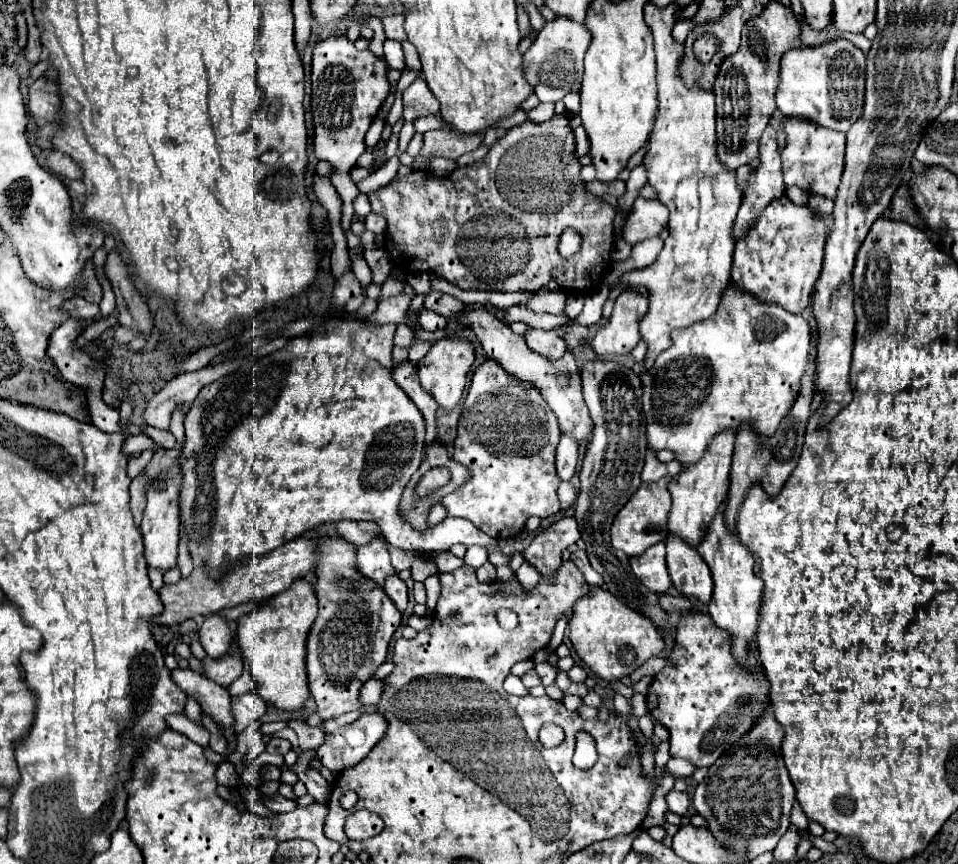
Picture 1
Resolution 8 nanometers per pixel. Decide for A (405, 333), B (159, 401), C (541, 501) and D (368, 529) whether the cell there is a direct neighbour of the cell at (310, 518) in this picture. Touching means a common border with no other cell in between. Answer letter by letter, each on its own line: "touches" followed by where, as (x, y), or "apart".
A: touches (394, 335)
B: touches (218, 379)
C: touches (474, 525)
D: touches (361, 520)

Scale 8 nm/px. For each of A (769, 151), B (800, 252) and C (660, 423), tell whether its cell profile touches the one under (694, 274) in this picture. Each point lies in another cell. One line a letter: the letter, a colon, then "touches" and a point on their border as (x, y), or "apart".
A: touches (735, 217)
B: touches (731, 261)
C: touches (684, 327)

